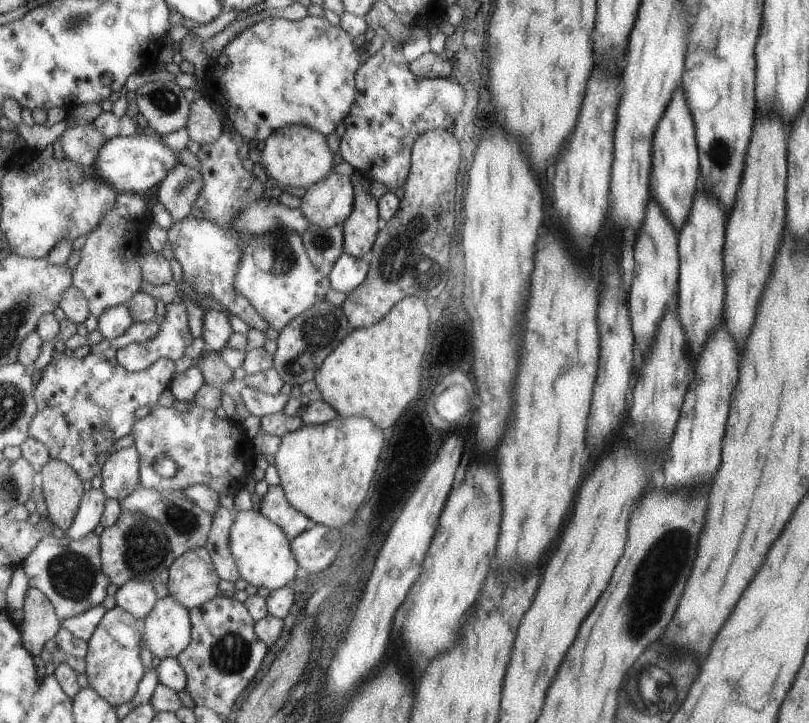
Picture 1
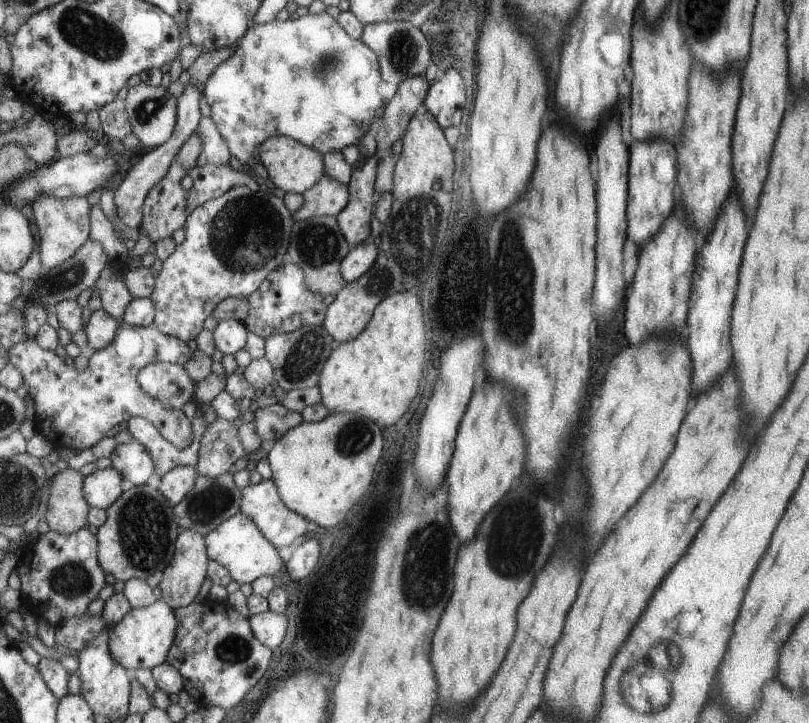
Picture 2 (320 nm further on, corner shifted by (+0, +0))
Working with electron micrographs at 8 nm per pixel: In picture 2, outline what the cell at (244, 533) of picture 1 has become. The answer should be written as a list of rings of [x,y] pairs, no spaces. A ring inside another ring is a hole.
[[[241,512],[235,513],[234,517],[226,520],[218,529],[211,531],[206,536],[206,543],[211,560],[225,565],[237,584],[249,584],[259,576],[273,576],[283,564],[273,544],[263,536],[253,520]]]

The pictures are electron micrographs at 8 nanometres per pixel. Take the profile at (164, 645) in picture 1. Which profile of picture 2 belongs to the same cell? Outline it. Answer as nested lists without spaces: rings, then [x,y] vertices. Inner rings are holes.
[[[162,598],[148,607],[132,607],[129,614],[110,630],[110,649],[115,660],[130,671],[139,668],[152,670],[165,663],[179,628],[174,609]]]

